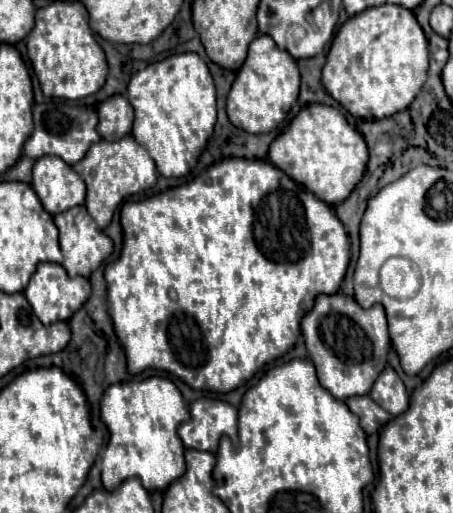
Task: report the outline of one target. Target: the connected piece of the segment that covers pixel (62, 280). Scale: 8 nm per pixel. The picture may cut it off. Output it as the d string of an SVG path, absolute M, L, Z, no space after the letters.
M40 263L36 267L36 273L30 277L30 283L24 289L24 295L30 301L36 317L44 325L54 323L54 321L68 321L72 317L72 311L76 311L76 307L80 307L80 303L84 303L84 299L88 299L90 281L80 275L70 277L66 273L66 269L58 263Z

